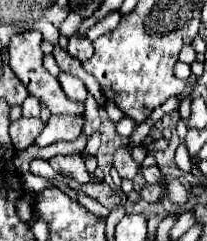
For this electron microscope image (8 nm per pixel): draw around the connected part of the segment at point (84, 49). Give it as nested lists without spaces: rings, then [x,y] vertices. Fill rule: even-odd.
[[[72,35],[68,39],[68,53],[72,53],[72,57],[80,59],[80,61],[86,61],[92,57],[94,53],[94,47],[90,43],[88,37],[78,37],[78,35]]]

